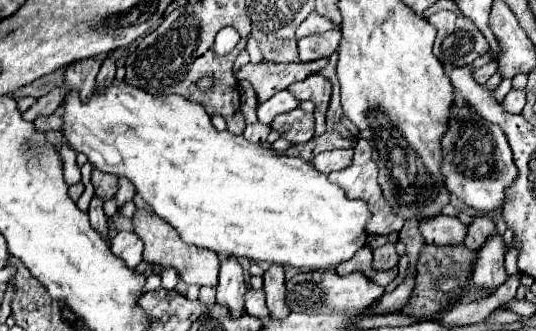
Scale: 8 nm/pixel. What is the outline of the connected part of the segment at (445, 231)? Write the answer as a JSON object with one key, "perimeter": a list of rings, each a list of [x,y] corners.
{"perimeter":[[[447,215],[423,219],[423,223],[419,223],[419,231],[425,237],[425,241],[433,245],[455,245],[463,243],[465,239],[465,223],[461,223],[457,217]]]}

